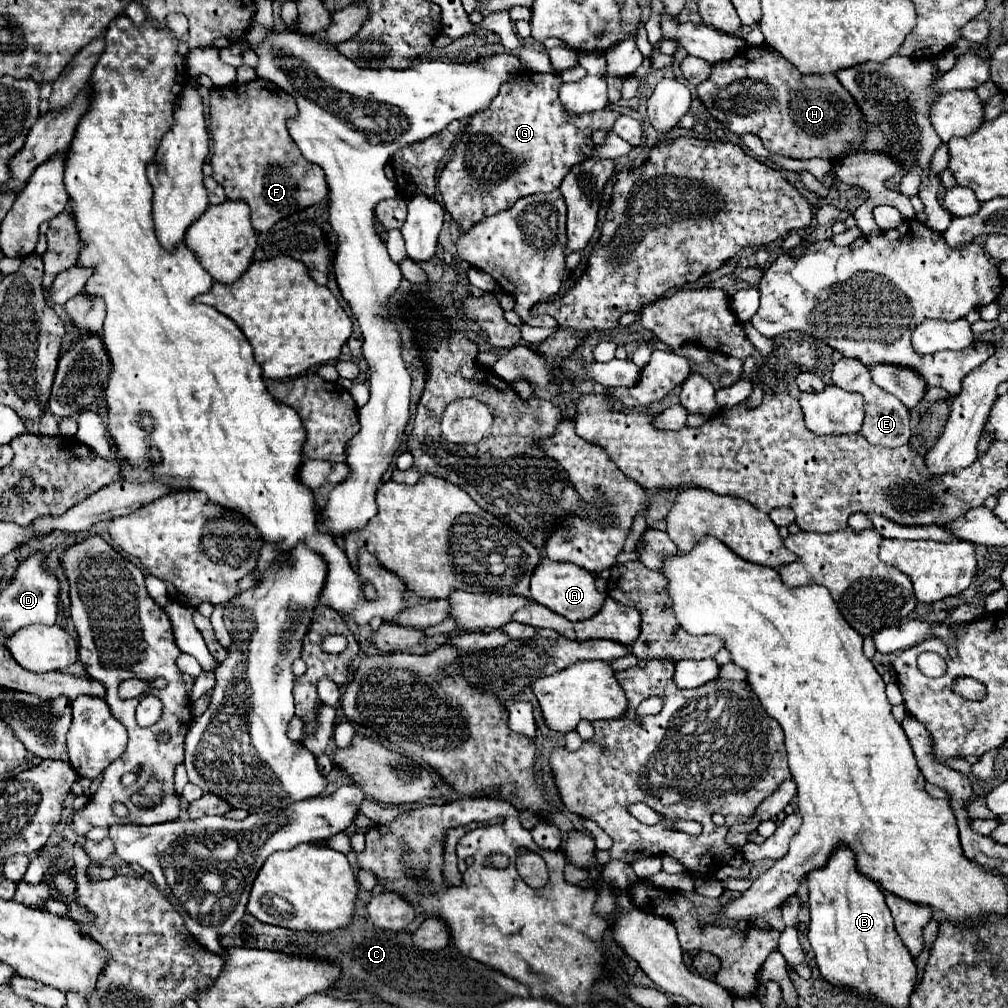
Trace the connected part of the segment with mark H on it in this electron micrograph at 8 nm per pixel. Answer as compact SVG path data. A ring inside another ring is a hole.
M746 46L734 58L714 64L710 78L696 86L696 94L710 112L710 116L732 134L738 136L748 132L756 134L766 150L798 160L810 160L810 158L840 160L840 156L848 152L850 142L854 142L854 138L860 138L864 134L856 100L838 82L834 74L802 76L782 54L778 54L770 46L758 46L758 48Z

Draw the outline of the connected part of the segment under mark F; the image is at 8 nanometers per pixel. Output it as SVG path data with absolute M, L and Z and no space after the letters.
M256 78L252 82L240 84L232 82L218 92L210 94L210 130L214 138L214 152L212 152L212 168L214 180L222 184L226 196L230 200L246 200L250 206L252 226L256 232L268 232L278 220L292 216L294 212L316 206L328 196L328 186L324 180L324 170L312 162L308 162L298 146L294 144L292 136L286 130L286 118L296 114L296 102L290 94L282 88L274 86L268 80Z

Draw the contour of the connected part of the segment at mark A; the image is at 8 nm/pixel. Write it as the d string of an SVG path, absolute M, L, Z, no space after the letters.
M542 558L540 566L536 568L534 576L532 576L532 582L530 582L530 598L546 608L550 608L552 612L568 618L570 622L578 622L578 620L588 620L592 618L594 614L600 612L604 600L606 600L606 594L598 592L596 590L596 578L574 566L574 564L568 564L568 562L552 562L548 558Z

